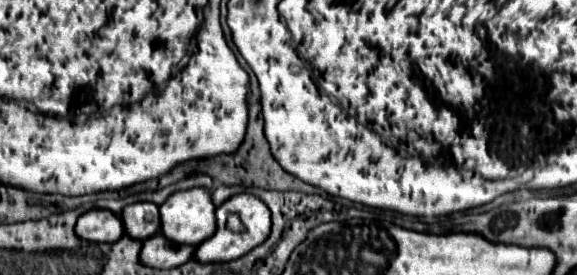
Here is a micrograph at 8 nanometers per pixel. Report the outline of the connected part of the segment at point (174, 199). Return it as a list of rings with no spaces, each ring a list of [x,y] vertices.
[[[192,187],[186,191],[172,193],[162,205],[160,205],[160,233],[172,239],[172,243],[188,243],[198,245],[206,241],[216,231],[216,205],[212,203],[212,195],[206,187]]]

